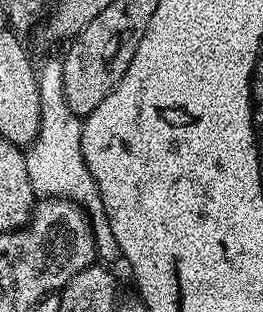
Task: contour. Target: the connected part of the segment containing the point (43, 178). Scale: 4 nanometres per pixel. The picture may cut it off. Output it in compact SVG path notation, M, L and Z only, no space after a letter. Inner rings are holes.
M63 59L48 60L39 65L36 81L40 95L40 125L38 134L27 145L24 152L26 174L30 174L30 186L33 193L40 198L57 200L73 200L79 204L92 221L92 233L96 235L96 255L101 261L117 259L120 247L108 225L108 219L102 206L102 198L98 194L98 186L82 158L81 117L75 116L66 102L66 94L62 86Z

